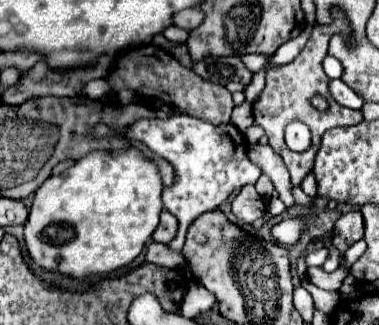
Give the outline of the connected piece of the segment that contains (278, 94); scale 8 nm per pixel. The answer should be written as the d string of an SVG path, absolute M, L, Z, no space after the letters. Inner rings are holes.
M313 27L311 31L311 37L307 41L307 45L303 47L303 51L287 65L283 67L271 67L267 71L267 83L261 91L261 95L257 97L257 101L253 103L253 117L255 117L255 123L261 125L269 137L269 145L283 157L289 173L291 173L291 183L293 185L299 185L301 179L311 171L313 167L313 157L317 153L317 147L319 147L319 139L321 135L331 129L331 127L339 127L339 125L355 125L359 123L363 117L361 117L361 111L353 111L353 109L347 109L347 107L341 107L339 103L335 103L327 91L327 81L329 77L325 75L323 67L321 67L321 61L323 57L327 55L327 43L329 43L329 37L333 35L333 27ZM315 95L321 95L329 101L329 109L327 111L317 111L313 105L311 105L311 99ZM291 121L301 121L309 127L311 131L311 147L303 153L297 153L297 151L291 151L285 141L283 141L283 125L291 123Z

